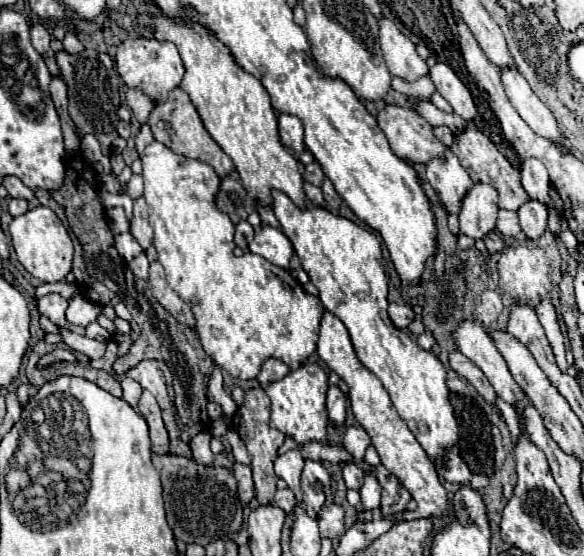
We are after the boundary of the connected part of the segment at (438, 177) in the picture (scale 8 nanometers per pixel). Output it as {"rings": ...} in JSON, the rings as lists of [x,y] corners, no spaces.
{"rings":[[[446,150],[444,160],[436,158],[426,166],[426,178],[438,194],[438,204],[446,210],[446,214],[460,214],[464,196],[472,188],[472,180],[460,166],[458,158]]]}

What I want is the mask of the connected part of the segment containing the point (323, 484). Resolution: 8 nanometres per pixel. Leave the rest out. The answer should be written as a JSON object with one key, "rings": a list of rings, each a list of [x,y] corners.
{"rings":[[[306,460],[306,466],[302,470],[302,494],[308,516],[316,518],[326,502],[326,494],[330,494],[330,474],[322,462]]]}

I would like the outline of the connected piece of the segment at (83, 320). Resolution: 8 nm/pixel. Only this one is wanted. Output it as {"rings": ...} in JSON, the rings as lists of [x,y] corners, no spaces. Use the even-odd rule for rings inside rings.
{"rings":[[[76,294],[70,298],[70,306],[66,310],[66,320],[76,326],[88,326],[90,322],[96,322],[96,318],[102,314],[102,306],[84,298],[82,294]]]}

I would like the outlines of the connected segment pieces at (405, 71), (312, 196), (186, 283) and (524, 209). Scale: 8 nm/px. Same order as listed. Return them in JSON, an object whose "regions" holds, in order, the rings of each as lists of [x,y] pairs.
{"regions":[[[[380,14],[378,18],[378,28],[380,28],[380,44],[382,52],[388,64],[388,70],[392,76],[400,76],[408,82],[418,80],[420,76],[428,74],[426,62],[416,54],[416,48],[408,36],[404,36],[396,24]]],[[[304,182],[304,192],[306,192],[306,198],[314,204],[314,206],[320,206],[320,208],[328,208],[326,206],[326,202],[324,202],[324,198],[322,198],[322,190],[316,186],[312,186],[312,184],[308,184],[308,182]]],[[[152,142],[146,146],[144,154],[142,154],[142,178],[144,178],[144,200],[148,204],[148,212],[150,212],[150,224],[154,228],[154,248],[158,252],[158,260],[160,264],[164,266],[166,270],[166,278],[170,282],[170,286],[192,306],[192,312],[196,316],[196,332],[200,336],[200,342],[202,342],[202,348],[206,350],[206,354],[222,368],[226,370],[230,376],[234,378],[256,378],[258,372],[260,372],[260,366],[266,358],[274,357],[282,360],[291,370],[299,368],[302,364],[306,363],[309,356],[312,356],[316,352],[316,342],[318,342],[318,330],[320,330],[320,320],[324,316],[324,306],[320,304],[318,296],[312,296],[308,294],[302,284],[284,268],[276,268],[272,266],[268,260],[264,260],[262,256],[247,252],[242,256],[236,258],[234,256],[234,224],[232,220],[218,210],[216,206],[216,194],[220,190],[220,176],[214,172],[214,168],[206,162],[200,162],[200,160],[190,160],[186,156],[180,156],[180,154],[174,154],[170,148],[166,148],[164,144],[160,142]]],[[[530,200],[524,206],[520,206],[518,216],[520,216],[522,232],[530,240],[538,240],[548,228],[548,208],[536,200]]]]}

